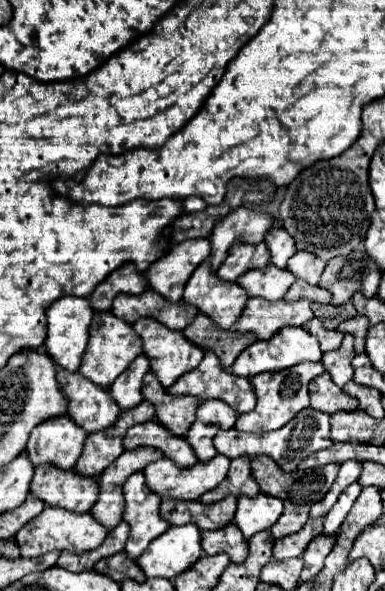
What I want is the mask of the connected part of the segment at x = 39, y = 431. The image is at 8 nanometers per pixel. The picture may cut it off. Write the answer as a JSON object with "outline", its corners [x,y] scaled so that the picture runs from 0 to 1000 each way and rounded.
{"outline":[[[153,702],[148,709],[101,716],[81,729],[70,766],[86,787],[138,783],[158,794],[190,794],[190,783],[210,773],[210,756],[226,739],[226,729],[200,723],[179,702]]]}

